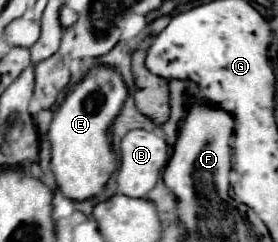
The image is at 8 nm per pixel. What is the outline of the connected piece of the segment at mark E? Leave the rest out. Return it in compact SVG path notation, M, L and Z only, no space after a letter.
M109 66L93 68L63 100L49 126L51 170L59 192L75 202L93 198L103 192L107 180L115 172L115 154L111 150L109 126L119 114L127 98L127 86Z

